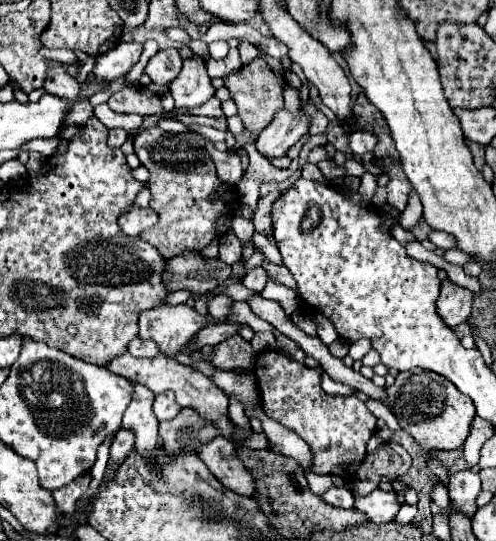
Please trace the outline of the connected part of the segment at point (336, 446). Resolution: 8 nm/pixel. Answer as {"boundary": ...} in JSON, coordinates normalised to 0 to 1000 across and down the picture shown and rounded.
{"boundary":[[[530,649],[518,660],[518,697],[534,767],[595,797],[623,823],[631,837],[627,871],[708,885],[732,856],[736,826],[760,793],[760,771],[736,745],[720,734],[663,734],[643,712],[647,682],[619,682],[615,671],[587,667],[558,649]]]}

